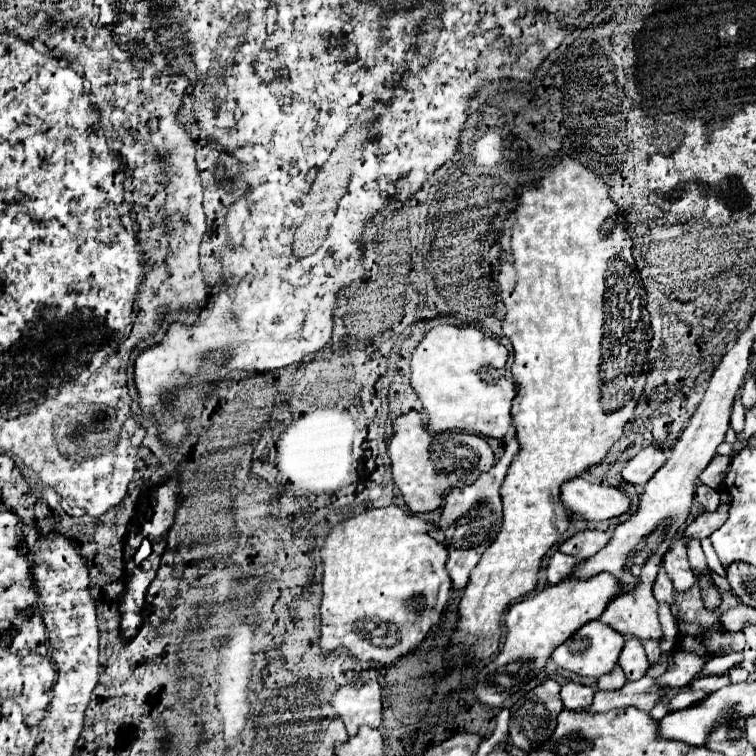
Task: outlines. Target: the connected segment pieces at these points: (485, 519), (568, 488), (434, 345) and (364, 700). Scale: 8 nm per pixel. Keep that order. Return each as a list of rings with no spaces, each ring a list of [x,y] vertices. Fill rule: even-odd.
[[[516,434],[508,436],[504,454],[496,466],[492,466],[486,474],[480,474],[480,478],[474,484],[462,486],[462,488],[452,488],[444,496],[444,508],[442,508],[440,524],[430,536],[434,536],[448,550],[446,570],[450,572],[455,591],[460,591],[460,588],[464,588],[468,584],[470,572],[480,562],[480,558],[482,558],[484,550],[490,546],[490,542],[494,542],[494,538],[502,526],[500,486],[502,486],[504,476],[506,476],[512,460],[514,460],[514,456],[518,454],[518,450],[520,450],[520,444],[516,440]]]
[[[580,476],[562,484],[560,502],[570,514],[594,522],[620,516],[630,508],[630,500],[620,488],[592,484]]]
[[[440,324],[432,328],[422,342],[416,346],[410,358],[410,384],[418,398],[422,400],[422,408],[428,416],[426,428],[434,434],[438,432],[468,432],[468,434],[482,434],[490,438],[504,438],[512,426],[510,418],[510,402],[516,396],[514,384],[506,380],[506,356],[508,350],[494,338],[486,336],[482,330],[474,326],[450,326]]]
[[[350,670],[346,680],[348,684],[334,690],[330,704],[346,724],[348,734],[354,736],[362,724],[378,728],[382,724],[382,688],[376,670]]]

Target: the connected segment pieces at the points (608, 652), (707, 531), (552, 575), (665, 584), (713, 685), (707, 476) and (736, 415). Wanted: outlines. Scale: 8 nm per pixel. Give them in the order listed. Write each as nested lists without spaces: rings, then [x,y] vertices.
[[[594,620],[594,622],[588,622],[586,626],[578,628],[562,646],[554,648],[552,660],[554,660],[560,668],[570,670],[570,672],[576,672],[576,674],[580,674],[580,676],[600,678],[602,674],[612,672],[614,664],[618,662],[618,656],[620,656],[622,646],[624,646],[622,634],[618,634],[616,630],[610,630],[610,626],[606,626],[604,622]]]
[[[722,502],[716,512],[704,512],[704,514],[700,514],[698,518],[694,518],[694,520],[686,526],[686,532],[684,532],[686,540],[688,540],[688,538],[698,538],[698,540],[702,540],[702,538],[710,536],[716,528],[720,528],[720,526],[726,522],[726,518],[728,518],[728,508],[730,508],[730,506]]]
[[[554,552],[548,560],[548,566],[546,566],[546,574],[548,574],[548,584],[558,584],[560,580],[564,580],[572,568],[578,564],[576,558],[572,556],[566,556],[566,554],[560,554],[560,552]]]
[[[660,566],[660,570],[658,570],[658,576],[656,576],[656,582],[654,582],[652,592],[654,592],[654,598],[656,598],[658,602],[668,602],[668,604],[670,604],[672,614],[674,614],[674,618],[676,618],[676,608],[674,608],[674,602],[672,602],[674,586],[672,586],[672,582],[670,582],[670,578],[666,576],[666,572],[664,572],[662,566]]]
[[[704,676],[704,678],[698,678],[694,680],[688,688],[690,690],[706,690],[706,692],[714,692],[722,686],[728,684],[728,676]]]
[[[714,456],[712,462],[700,472],[700,476],[698,476],[700,482],[714,488],[714,490],[718,490],[722,486],[722,480],[724,480],[726,472],[728,472],[730,460],[732,460],[730,456]]]
[[[740,398],[734,400],[734,406],[732,406],[732,418],[730,418],[730,426],[740,432],[742,426],[744,426],[744,406],[740,402]]]

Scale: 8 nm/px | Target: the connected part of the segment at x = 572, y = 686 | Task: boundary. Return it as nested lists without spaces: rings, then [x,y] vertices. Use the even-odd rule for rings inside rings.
[[[568,682],[568,684],[562,686],[560,696],[562,696],[562,702],[564,702],[566,710],[582,710],[592,702],[594,690],[590,686],[584,686],[584,684]]]

